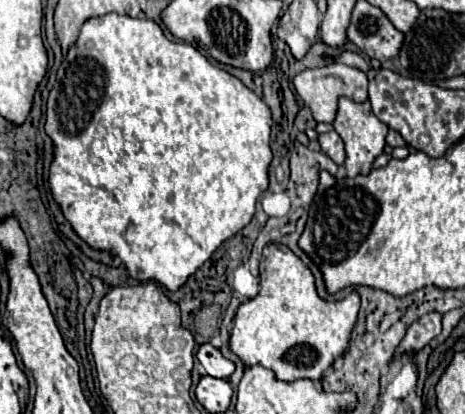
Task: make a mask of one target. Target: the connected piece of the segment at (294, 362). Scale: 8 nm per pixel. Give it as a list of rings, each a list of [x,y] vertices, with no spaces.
[[[270,242],[264,246],[264,254],[260,260],[260,292],[256,298],[240,304],[234,318],[230,348],[236,356],[240,356],[246,366],[262,364],[264,368],[274,370],[278,380],[294,382],[300,378],[310,378],[318,382],[324,372],[334,364],[334,360],[340,358],[342,352],[348,348],[358,310],[360,296],[356,290],[352,290],[346,298],[334,302],[320,298],[310,268],[290,248]]]

